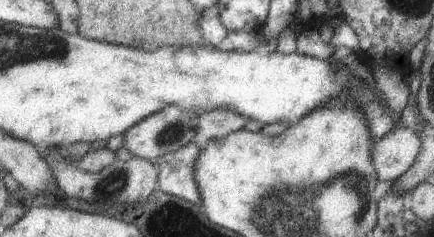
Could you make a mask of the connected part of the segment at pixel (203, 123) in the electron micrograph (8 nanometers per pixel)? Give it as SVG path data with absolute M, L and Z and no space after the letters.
M230 108L208 111L199 118L200 136L206 136L210 142L216 138L224 138L245 128L251 120L252 118Z

